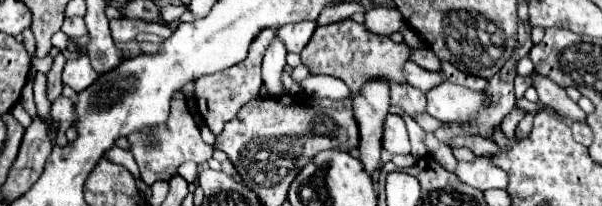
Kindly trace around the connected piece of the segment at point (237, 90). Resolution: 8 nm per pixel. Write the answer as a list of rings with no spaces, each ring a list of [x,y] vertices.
[[[267,29],[259,35],[259,39],[253,41],[251,49],[249,49],[249,55],[245,61],[237,63],[235,67],[229,67],[227,71],[221,71],[221,73],[215,73],[215,75],[207,75],[207,77],[201,77],[197,83],[195,83],[195,101],[197,101],[197,107],[199,107],[199,113],[205,121],[205,125],[211,129],[213,135],[219,135],[225,127],[227,121],[231,121],[237,111],[249,103],[251,99],[259,97],[259,91],[261,91],[261,61],[263,61],[263,55],[269,47],[273,39],[273,31]]]

